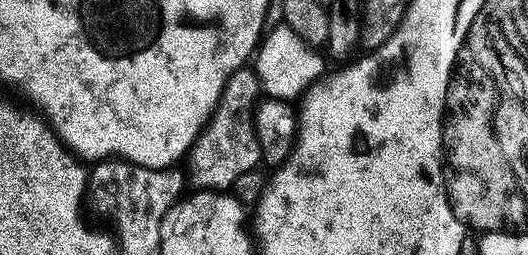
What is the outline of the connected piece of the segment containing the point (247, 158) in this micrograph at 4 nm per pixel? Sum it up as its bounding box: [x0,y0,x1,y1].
[189,73,260,188]

